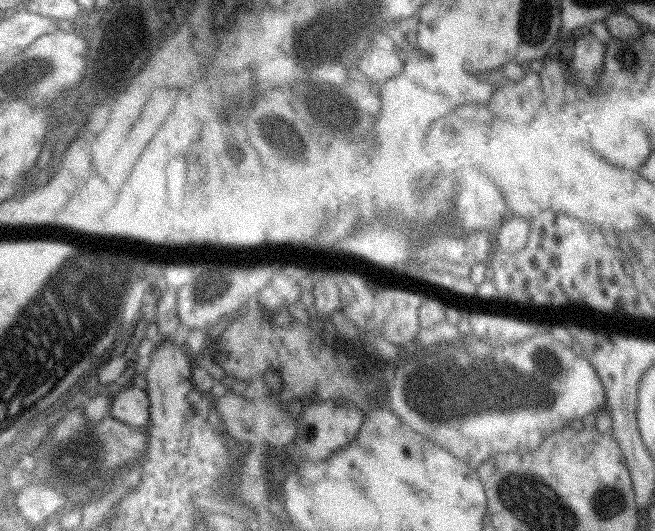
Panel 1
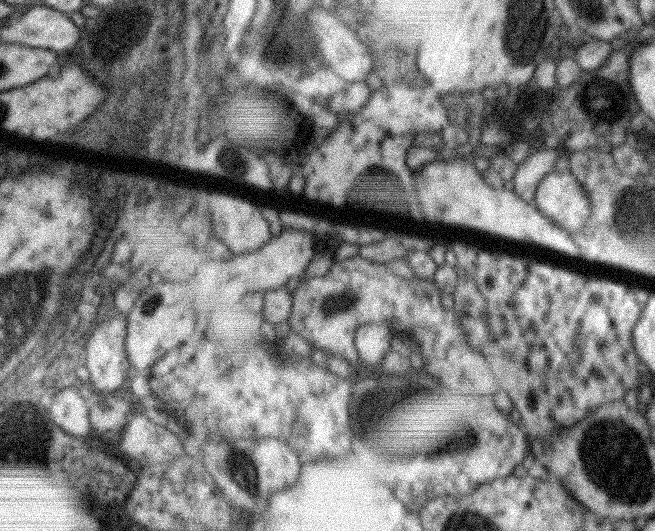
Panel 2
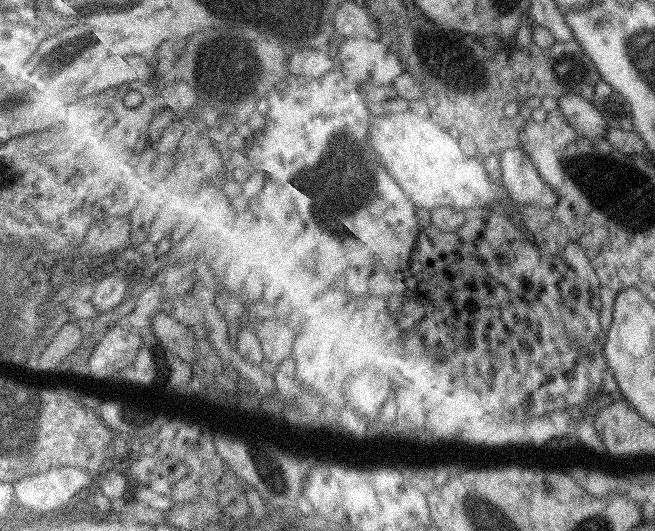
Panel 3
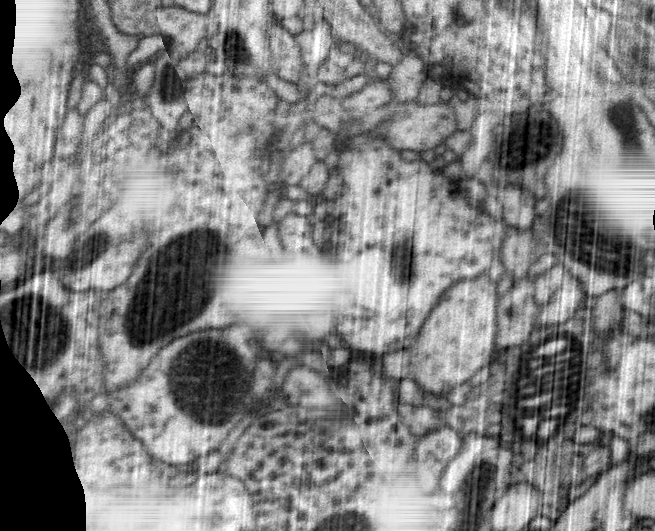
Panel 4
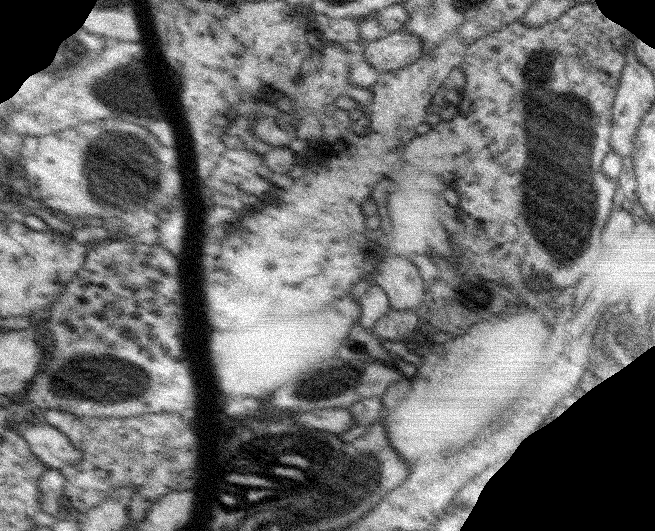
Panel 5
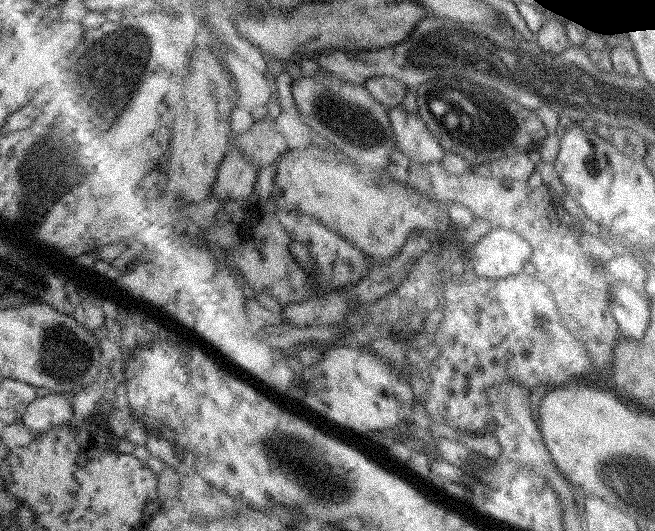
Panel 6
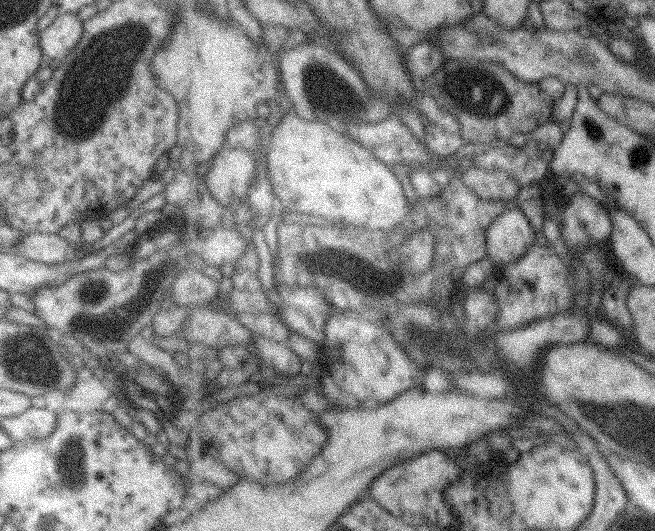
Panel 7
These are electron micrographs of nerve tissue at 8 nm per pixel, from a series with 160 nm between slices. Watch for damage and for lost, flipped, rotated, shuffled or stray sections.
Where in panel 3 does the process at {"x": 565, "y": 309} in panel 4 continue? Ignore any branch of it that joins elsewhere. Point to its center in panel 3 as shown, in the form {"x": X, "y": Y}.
{"x": 352, "y": 22}

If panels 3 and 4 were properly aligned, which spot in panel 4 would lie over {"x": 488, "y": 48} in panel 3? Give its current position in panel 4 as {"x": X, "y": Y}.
{"x": 565, "y": 416}

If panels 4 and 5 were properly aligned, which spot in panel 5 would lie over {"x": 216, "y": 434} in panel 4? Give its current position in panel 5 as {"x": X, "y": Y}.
{"x": 85, "y": 217}

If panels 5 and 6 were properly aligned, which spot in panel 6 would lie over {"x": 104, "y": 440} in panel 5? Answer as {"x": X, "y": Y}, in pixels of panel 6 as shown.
{"x": 599, "y": 305}

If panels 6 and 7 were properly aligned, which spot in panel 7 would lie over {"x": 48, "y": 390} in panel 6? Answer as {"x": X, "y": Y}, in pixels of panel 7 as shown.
{"x": 48, "y": 405}

